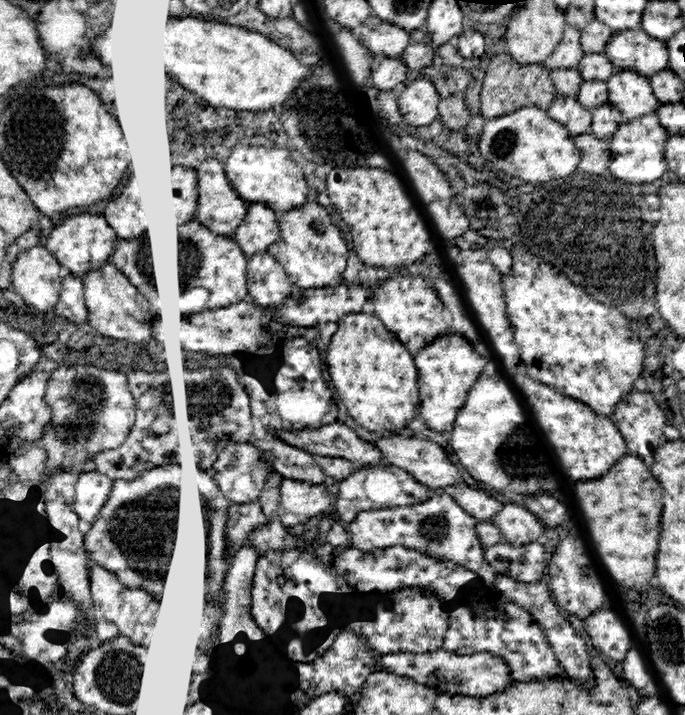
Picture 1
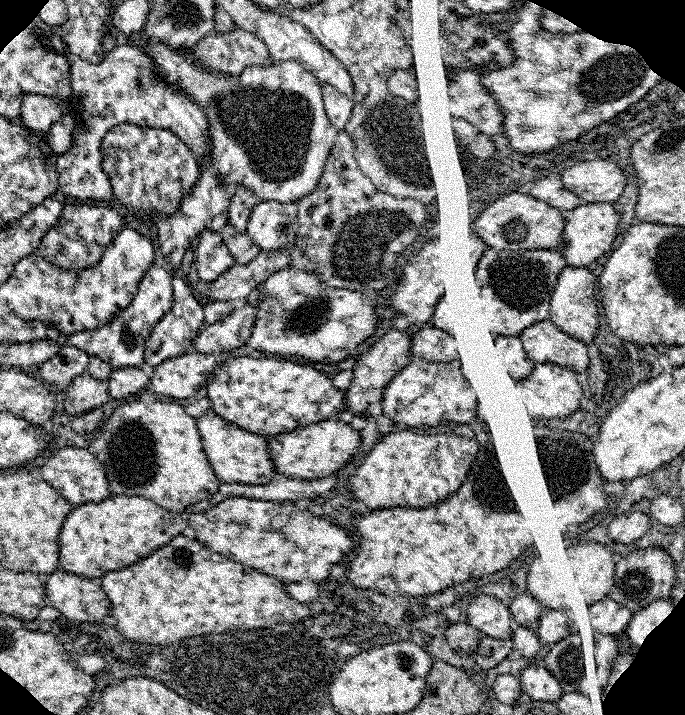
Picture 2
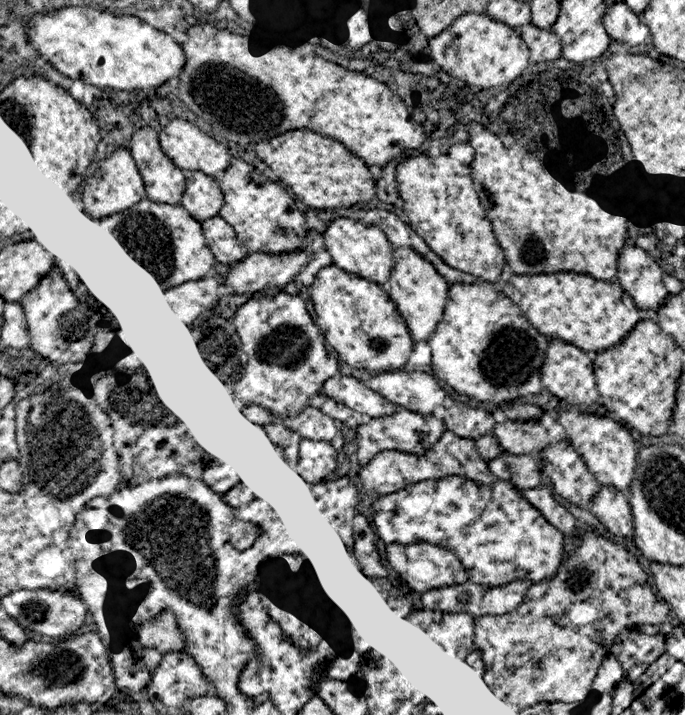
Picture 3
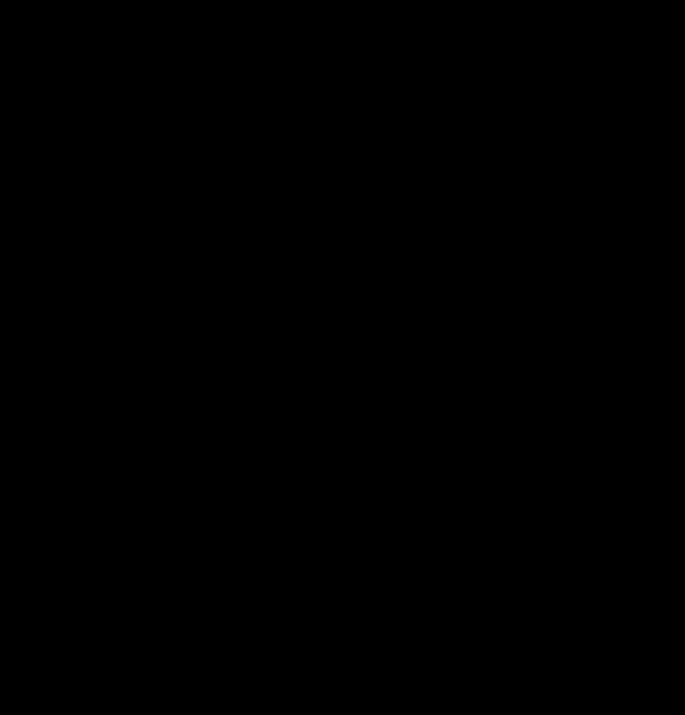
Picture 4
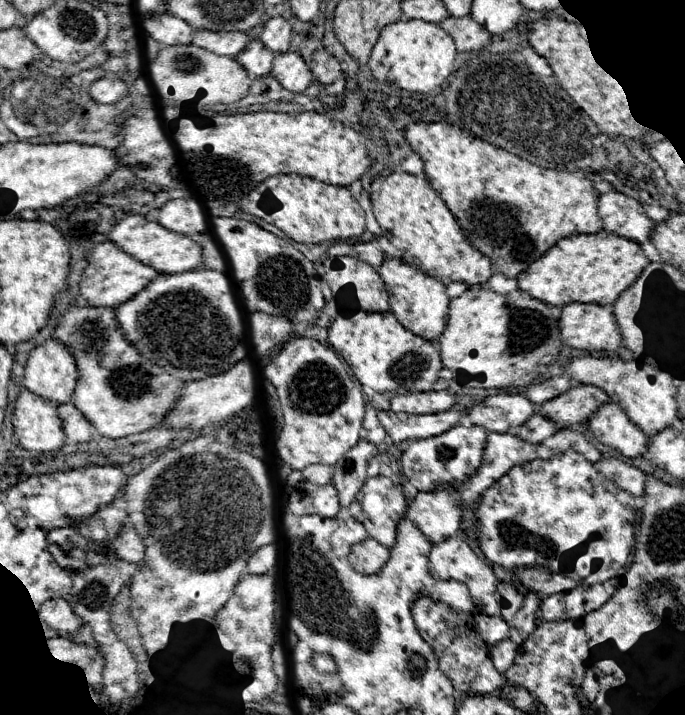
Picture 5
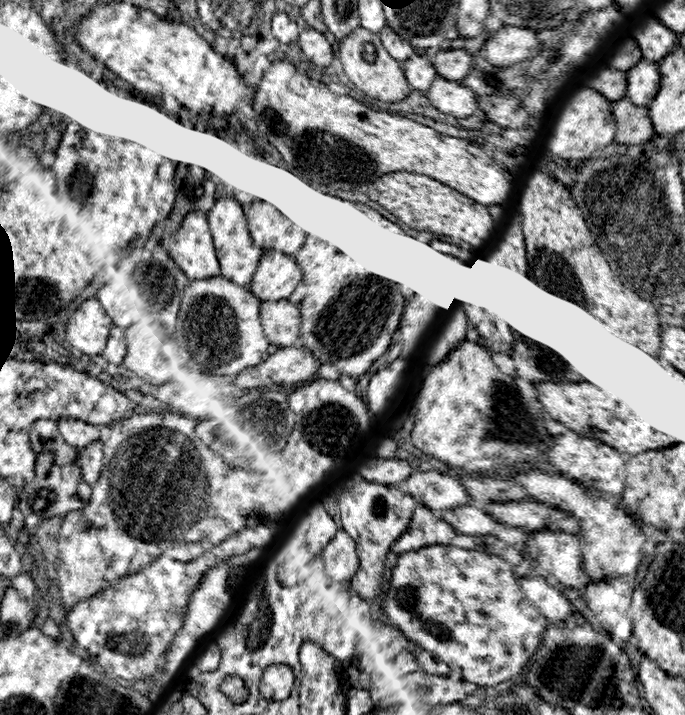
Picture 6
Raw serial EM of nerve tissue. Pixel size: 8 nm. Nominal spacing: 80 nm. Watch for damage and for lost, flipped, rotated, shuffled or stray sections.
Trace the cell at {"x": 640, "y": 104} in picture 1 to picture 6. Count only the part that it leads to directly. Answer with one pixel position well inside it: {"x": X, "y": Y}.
{"x": 654, "y": 39}

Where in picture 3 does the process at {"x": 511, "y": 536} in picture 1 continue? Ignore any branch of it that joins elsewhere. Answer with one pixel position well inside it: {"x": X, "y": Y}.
{"x": 520, "y": 438}

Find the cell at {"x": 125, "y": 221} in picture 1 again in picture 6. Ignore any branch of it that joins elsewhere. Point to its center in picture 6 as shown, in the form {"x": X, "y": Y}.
{"x": 193, "y": 251}

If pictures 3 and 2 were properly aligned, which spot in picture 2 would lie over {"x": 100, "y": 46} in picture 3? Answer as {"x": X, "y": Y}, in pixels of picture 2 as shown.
{"x": 679, "y": 410}

